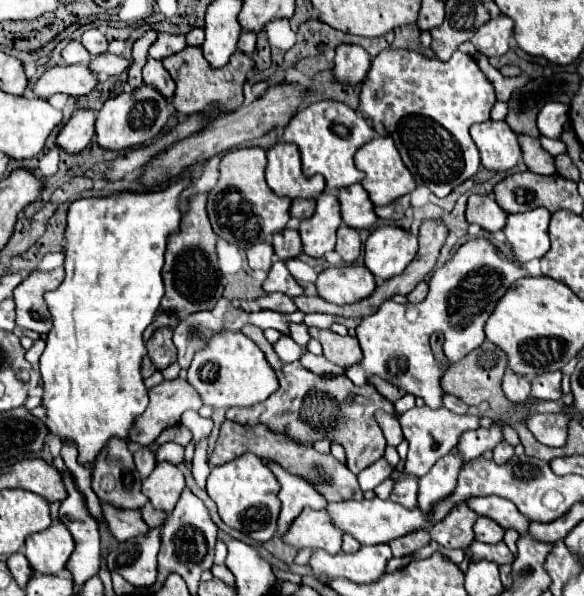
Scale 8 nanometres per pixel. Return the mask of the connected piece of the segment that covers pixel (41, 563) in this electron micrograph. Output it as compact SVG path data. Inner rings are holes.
M63 524L49 526L25 540L25 556L39 574L59 574L73 552L73 538Z

